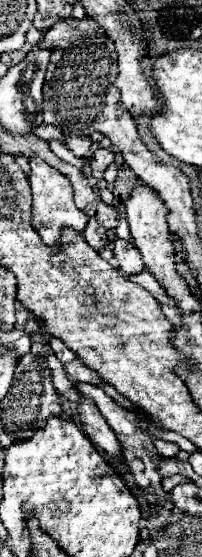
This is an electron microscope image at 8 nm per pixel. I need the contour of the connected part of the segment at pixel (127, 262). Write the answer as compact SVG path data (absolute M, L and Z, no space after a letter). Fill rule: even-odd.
M116 238L116 242L114 242L114 256L118 258L120 270L122 270L126 276L138 274L138 272L144 272L144 270L146 270L140 252L134 248L134 244L130 244L130 242L126 242L126 240Z

